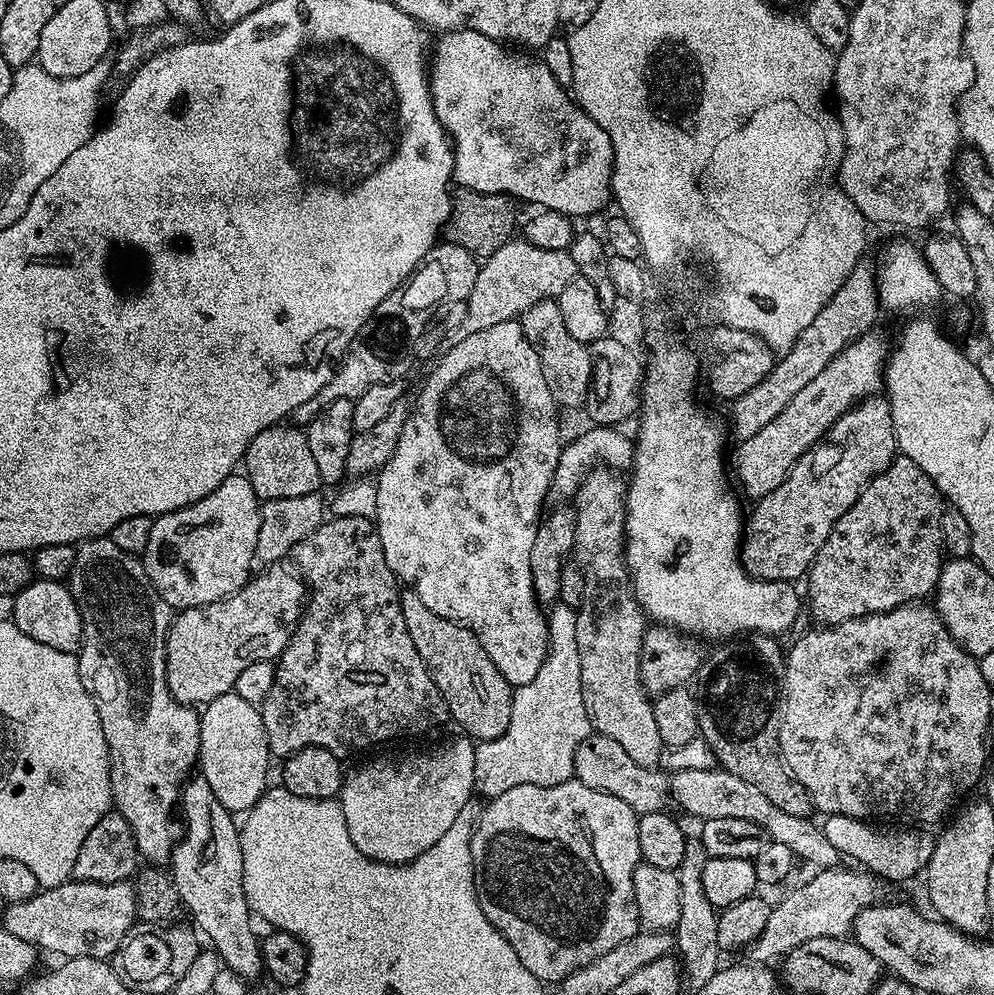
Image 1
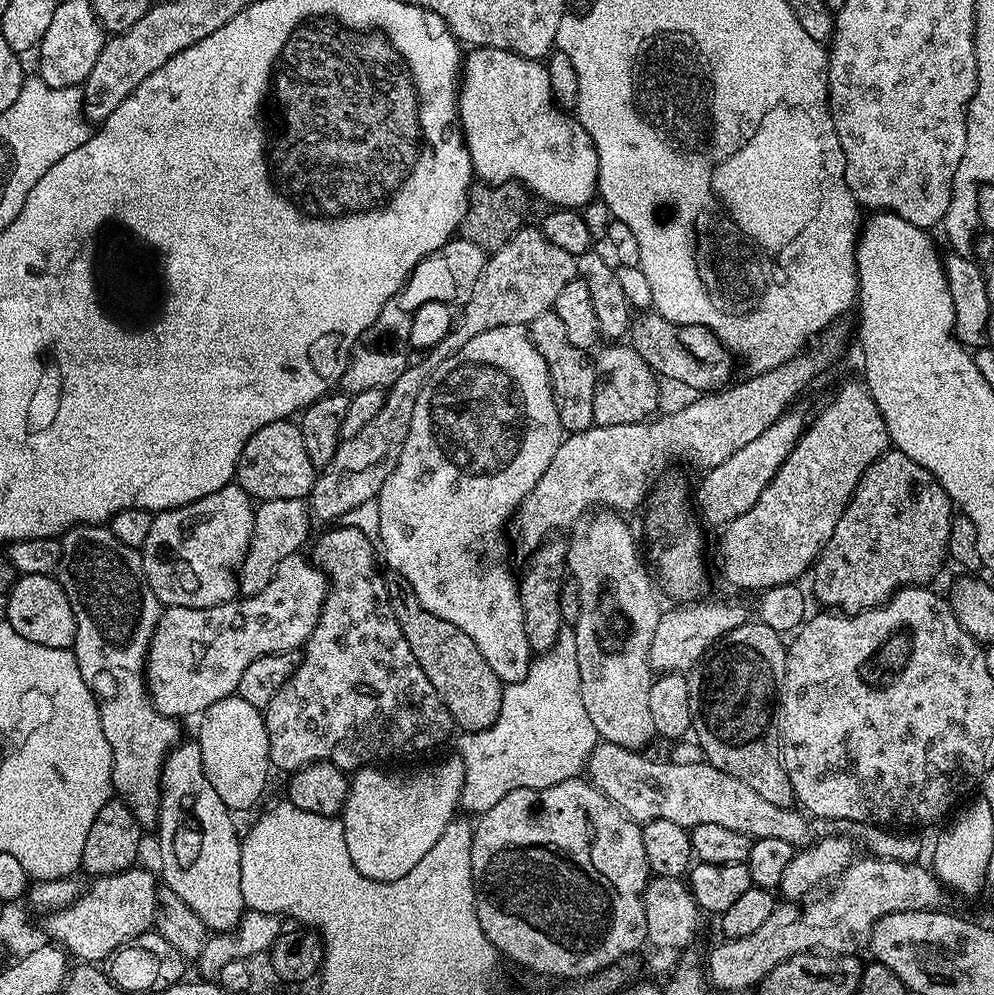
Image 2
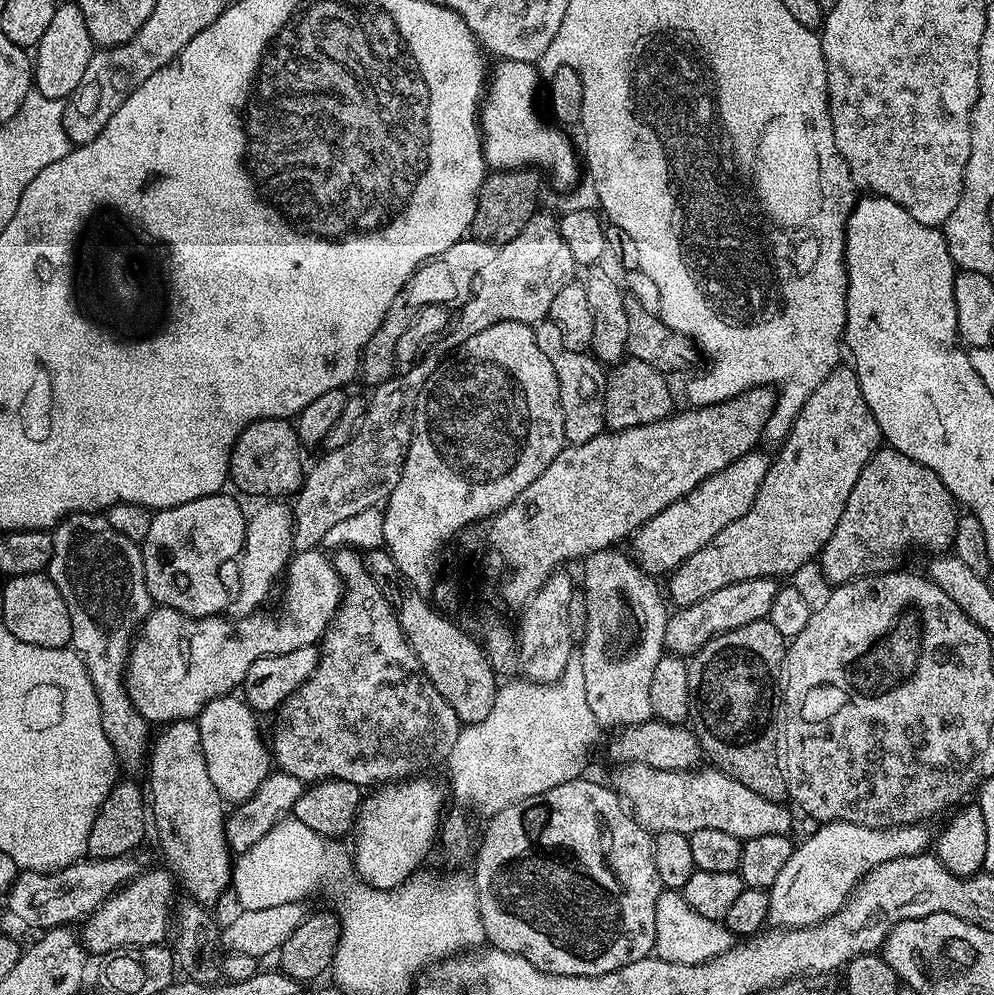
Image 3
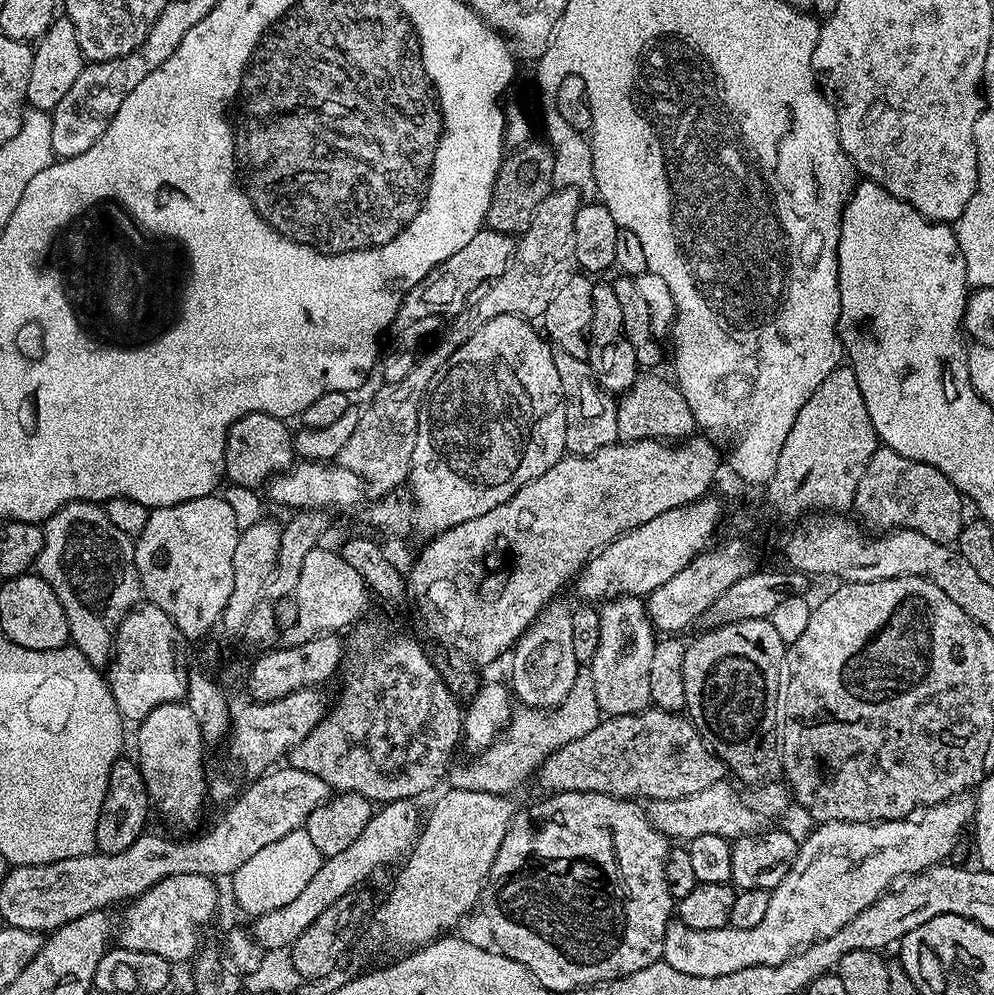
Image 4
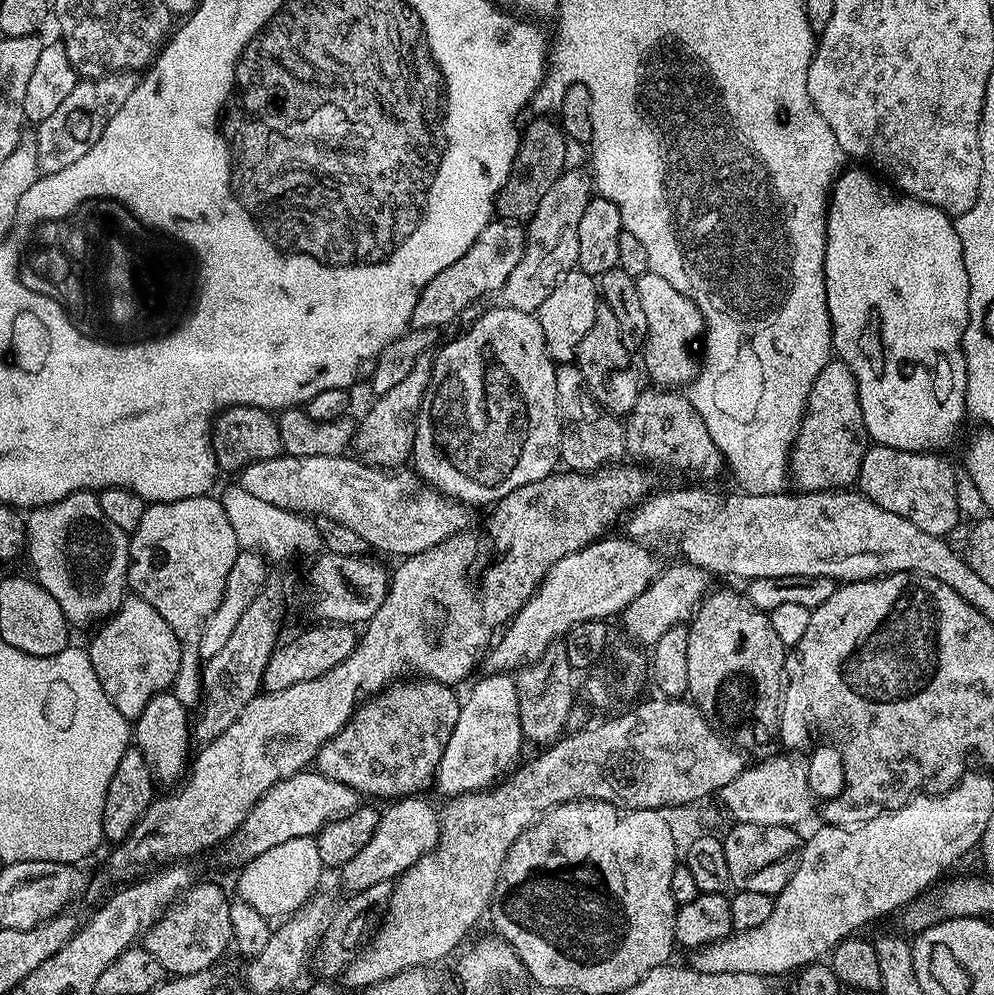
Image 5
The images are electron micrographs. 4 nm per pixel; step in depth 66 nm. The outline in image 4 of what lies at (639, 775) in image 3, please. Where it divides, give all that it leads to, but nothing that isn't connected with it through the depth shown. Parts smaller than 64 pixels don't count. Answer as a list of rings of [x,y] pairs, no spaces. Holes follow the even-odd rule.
[[[728,782],[706,786],[704,790],[698,790],[696,794],[682,798],[651,801],[647,805],[646,811],[648,819],[663,836],[669,838],[677,836],[680,839],[677,841],[680,842],[698,838],[698,834],[718,834],[735,838],[761,831],[762,828],[759,814],[728,785]]]

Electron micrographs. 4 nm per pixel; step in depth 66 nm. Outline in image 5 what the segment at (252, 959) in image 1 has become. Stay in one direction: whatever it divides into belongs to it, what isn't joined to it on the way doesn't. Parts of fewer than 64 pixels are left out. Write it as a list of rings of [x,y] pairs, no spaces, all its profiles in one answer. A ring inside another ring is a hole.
[[[170,690],[150,698],[140,717],[134,721],[134,747],[140,751],[142,758],[146,758],[146,766],[150,768],[150,774],[157,785],[176,786],[185,779],[190,768],[188,747],[193,747],[193,744],[194,732],[190,727],[189,709],[184,708]]]

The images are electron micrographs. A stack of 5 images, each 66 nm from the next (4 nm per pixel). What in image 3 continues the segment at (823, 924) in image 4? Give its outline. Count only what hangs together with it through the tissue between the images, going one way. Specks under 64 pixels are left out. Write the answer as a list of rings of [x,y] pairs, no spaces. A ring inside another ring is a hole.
[[[833,820],[831,822],[821,823],[819,827],[817,828],[820,828],[820,829],[818,829],[817,832],[813,834],[813,836],[806,837],[805,840],[801,842],[801,844],[799,841],[799,843],[797,843],[795,847],[793,847],[792,853],[790,854],[790,862],[786,862],[786,866],[785,868],[783,868],[783,870],[781,870],[781,872],[779,872],[778,878],[774,878],[774,882],[772,883],[772,886],[770,889],[770,895],[771,895],[772,901],[770,902],[770,910],[768,911],[768,924],[769,925],[779,926],[781,929],[784,929],[784,930],[787,930],[790,928],[814,928],[816,927],[816,925],[823,923],[823,921],[826,918],[830,918],[832,915],[834,915],[837,912],[839,908],[844,907],[844,905],[848,903],[851,897],[853,888],[855,888],[856,885],[859,884],[861,880],[863,880],[865,874],[868,873],[870,870],[874,870],[882,862],[890,862],[891,860],[894,860],[896,858],[906,858],[907,856],[918,856],[918,855],[927,853],[930,848],[930,842],[928,846],[928,832],[926,830],[927,827],[924,827],[918,824],[907,824],[906,826],[902,826],[901,828],[867,828],[866,826],[858,826],[857,824],[851,824],[850,822],[842,822],[841,820]],[[680,890],[661,891],[658,906],[654,906],[654,938],[655,955],[675,964],[704,964],[734,947],[732,931],[719,920],[702,918],[702,914],[698,914],[698,910],[686,902],[684,893]]]

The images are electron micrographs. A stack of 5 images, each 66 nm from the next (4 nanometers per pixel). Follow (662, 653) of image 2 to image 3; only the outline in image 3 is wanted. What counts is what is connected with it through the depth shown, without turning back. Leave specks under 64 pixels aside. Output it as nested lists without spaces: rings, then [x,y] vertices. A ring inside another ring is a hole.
[[[771,576],[750,578],[746,582],[734,582],[730,586],[722,586],[722,590],[714,590],[714,594],[706,594],[702,602],[694,602],[694,606],[676,608],[668,617],[664,647],[673,656],[691,658],[706,642],[724,632],[738,630],[750,622],[768,619],[770,606],[774,606],[774,598],[778,584]]]

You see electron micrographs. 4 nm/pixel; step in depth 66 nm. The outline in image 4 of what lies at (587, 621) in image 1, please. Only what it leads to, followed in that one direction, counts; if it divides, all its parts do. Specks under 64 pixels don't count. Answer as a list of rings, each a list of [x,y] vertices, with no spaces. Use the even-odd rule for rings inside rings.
[[[613,596],[599,605],[598,648],[590,667],[594,678],[594,693],[601,713],[625,716],[642,712],[652,704],[650,698],[650,662],[658,633],[648,616],[647,603],[639,596]]]

